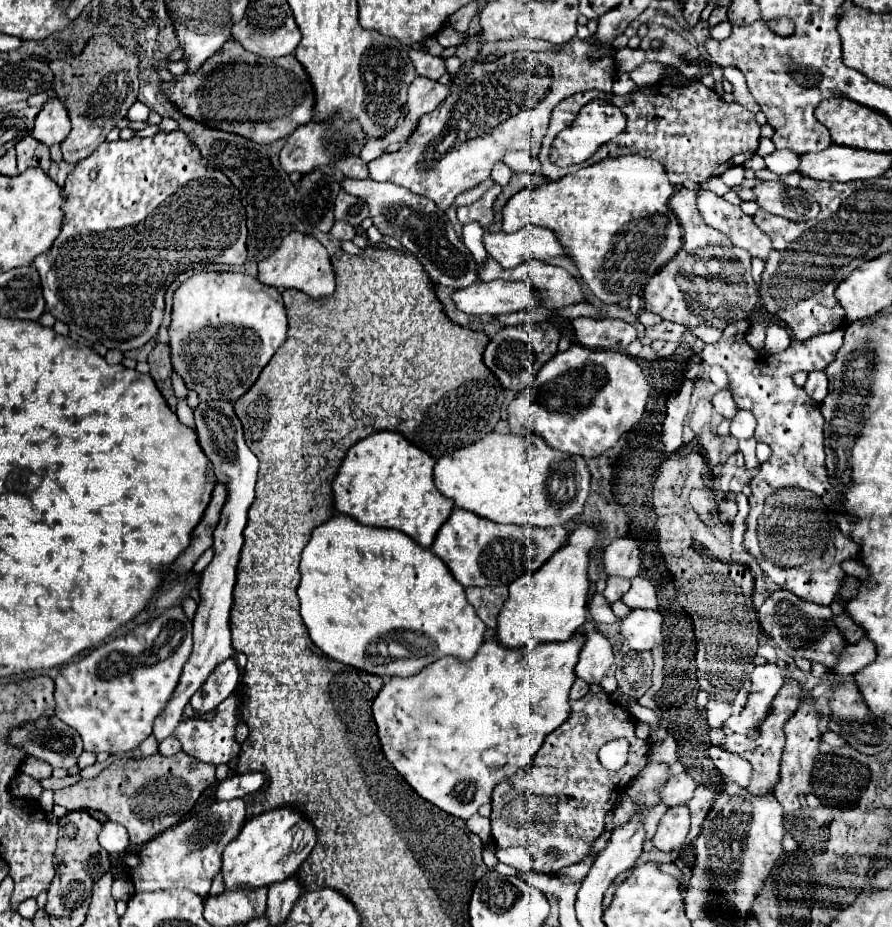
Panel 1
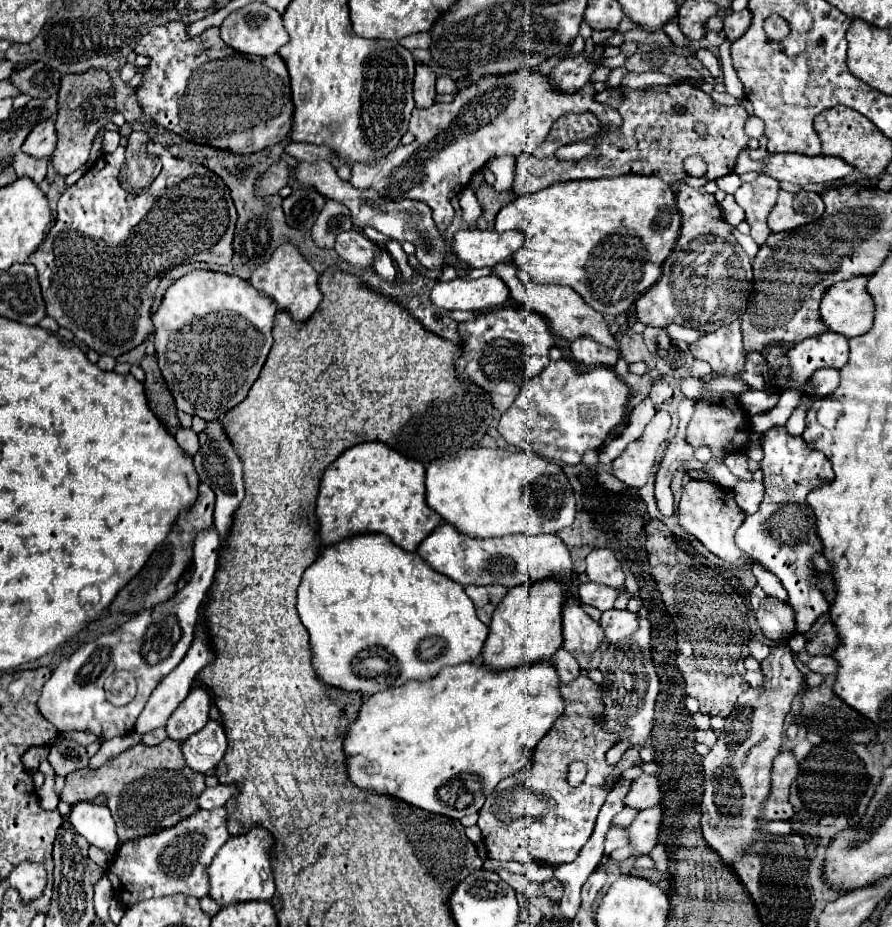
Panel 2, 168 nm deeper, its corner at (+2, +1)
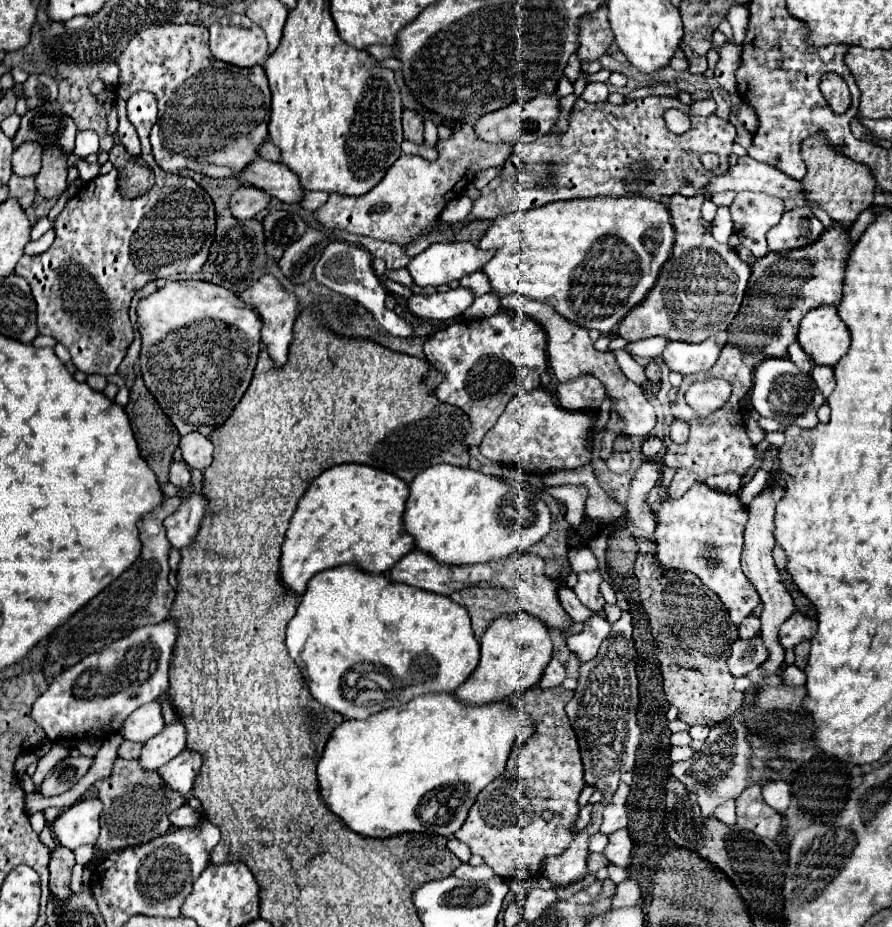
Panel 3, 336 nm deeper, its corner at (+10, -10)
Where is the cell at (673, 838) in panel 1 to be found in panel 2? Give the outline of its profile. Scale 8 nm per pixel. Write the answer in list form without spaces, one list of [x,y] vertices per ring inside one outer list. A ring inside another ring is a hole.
[[[656,805],[656,807],[640,811],[634,823],[628,827],[630,843],[636,845],[640,855],[648,855],[658,845],[658,837],[662,831],[662,819],[664,819],[664,811],[660,805]]]

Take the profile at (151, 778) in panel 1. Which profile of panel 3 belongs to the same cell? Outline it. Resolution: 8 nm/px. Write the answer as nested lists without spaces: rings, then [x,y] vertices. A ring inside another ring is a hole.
[[[116,758],[112,774],[104,780],[98,780],[94,788],[98,790],[98,798],[104,804],[104,810],[100,816],[102,830],[96,844],[96,848],[102,852],[138,846],[166,834],[170,830],[168,814],[186,802],[184,796],[180,796],[178,792],[164,788],[164,782],[160,782],[158,772],[144,772],[138,760]]]

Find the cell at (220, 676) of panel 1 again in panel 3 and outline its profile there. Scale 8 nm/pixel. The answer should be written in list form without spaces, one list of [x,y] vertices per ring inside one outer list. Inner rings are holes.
[[[180,722],[166,726],[160,734],[148,740],[140,752],[140,766],[144,770],[158,770],[186,748],[186,730]]]

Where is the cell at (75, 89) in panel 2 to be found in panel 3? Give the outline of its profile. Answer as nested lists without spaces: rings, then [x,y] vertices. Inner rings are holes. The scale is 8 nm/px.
[[[48,148],[42,154],[42,170],[36,176],[36,192],[42,198],[54,198],[60,196],[66,190],[66,156],[60,152],[60,148]]]

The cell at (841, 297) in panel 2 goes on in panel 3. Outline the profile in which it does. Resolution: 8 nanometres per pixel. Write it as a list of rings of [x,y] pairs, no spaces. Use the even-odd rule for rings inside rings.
[[[824,306],[808,312],[800,322],[798,344],[814,364],[836,366],[850,344],[848,328],[844,328],[836,306]]]

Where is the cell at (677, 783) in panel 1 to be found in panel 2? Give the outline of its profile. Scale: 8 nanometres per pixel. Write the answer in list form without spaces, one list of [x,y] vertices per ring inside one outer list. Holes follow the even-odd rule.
[[[642,773],[636,781],[632,781],[632,789],[626,797],[626,807],[634,809],[648,809],[652,805],[658,805],[664,797],[662,783],[656,775]]]

